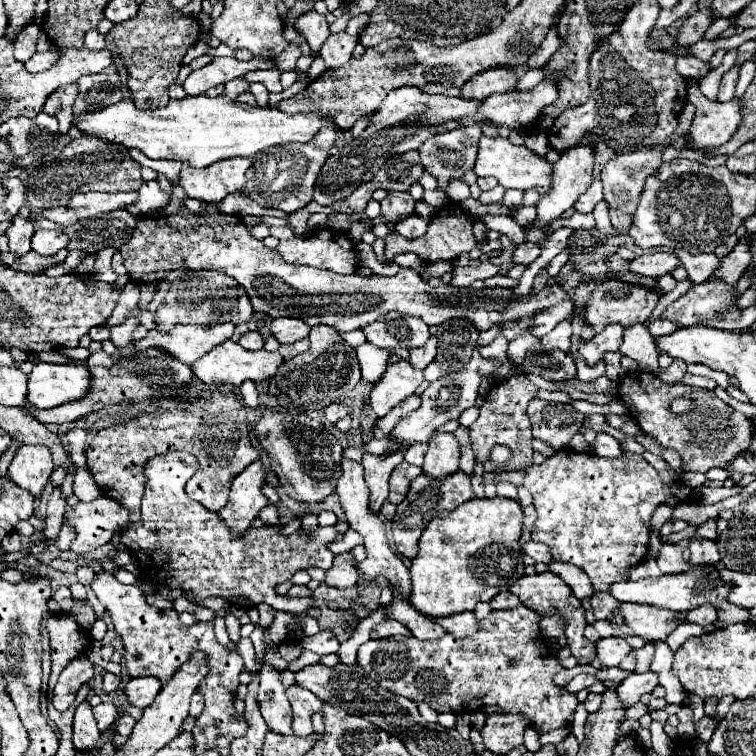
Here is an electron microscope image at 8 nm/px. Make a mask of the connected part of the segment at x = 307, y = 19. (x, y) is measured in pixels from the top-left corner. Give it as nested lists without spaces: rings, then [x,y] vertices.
[[[315,10],[303,14],[301,18],[297,18],[295,22],[295,28],[299,28],[311,48],[311,56],[317,58],[319,56],[319,50],[323,46],[323,42],[329,38],[329,24],[325,20],[325,16],[317,14]]]

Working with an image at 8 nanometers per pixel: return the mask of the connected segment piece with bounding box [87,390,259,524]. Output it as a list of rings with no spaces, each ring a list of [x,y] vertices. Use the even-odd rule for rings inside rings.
[[[201,390],[195,400],[187,402],[187,404],[179,404],[173,410],[167,410],[161,406],[151,406],[151,410],[139,414],[137,426],[135,426],[135,418],[133,418],[125,424],[113,424],[109,428],[103,428],[93,436],[93,440],[87,448],[87,466],[89,466],[97,486],[101,488],[101,494],[107,498],[113,498],[117,502],[123,502],[123,506],[129,510],[129,524],[135,524],[137,520],[140,520],[143,490],[147,484],[143,473],[144,464],[153,456],[157,456],[157,452],[169,452],[169,450],[185,450],[185,452],[191,452],[199,460],[201,466],[195,472],[195,476],[187,482],[185,492],[189,498],[197,500],[207,510],[219,512],[227,504],[233,478],[239,472],[243,472],[245,466],[249,466],[251,462],[255,462],[259,458],[259,450],[249,440],[247,408],[241,400],[239,390]]]

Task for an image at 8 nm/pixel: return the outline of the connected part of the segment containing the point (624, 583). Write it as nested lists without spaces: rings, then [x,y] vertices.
[[[699,566],[693,570],[687,570],[683,574],[667,574],[661,578],[643,578],[643,580],[621,580],[611,586],[611,596],[619,602],[635,602],[635,604],[649,604],[649,606],[665,606],[673,612],[687,612],[695,606],[713,604],[719,610],[719,622],[715,622],[717,628],[723,628],[725,624],[737,624],[737,622],[749,622],[751,614],[749,610],[737,608],[735,604],[729,604],[725,600],[729,592],[729,586],[721,582],[719,570],[711,566]]]

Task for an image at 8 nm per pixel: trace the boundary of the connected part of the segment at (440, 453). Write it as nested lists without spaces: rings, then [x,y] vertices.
[[[437,432],[427,448],[423,474],[427,478],[447,478],[459,470],[459,442],[449,432]]]

